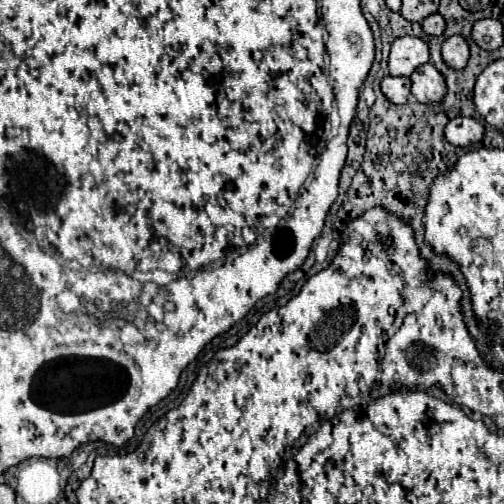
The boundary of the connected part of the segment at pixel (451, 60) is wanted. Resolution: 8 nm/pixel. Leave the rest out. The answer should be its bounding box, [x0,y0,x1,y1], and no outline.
[442,36,468,70]

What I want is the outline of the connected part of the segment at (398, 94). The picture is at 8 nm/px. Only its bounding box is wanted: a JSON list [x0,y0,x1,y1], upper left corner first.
[380,76,410,104]

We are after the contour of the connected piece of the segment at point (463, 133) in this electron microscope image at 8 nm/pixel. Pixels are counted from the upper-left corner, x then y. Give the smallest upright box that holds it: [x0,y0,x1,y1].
[444,116,484,146]

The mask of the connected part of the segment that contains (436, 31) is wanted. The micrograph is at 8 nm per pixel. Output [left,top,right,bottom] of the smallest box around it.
[422,14,446,36]

